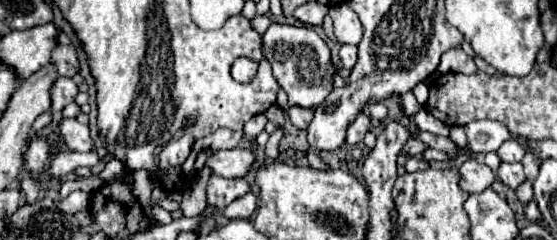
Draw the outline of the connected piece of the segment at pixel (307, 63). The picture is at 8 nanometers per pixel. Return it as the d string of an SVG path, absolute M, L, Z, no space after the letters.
M271 23L263 35L263 53L273 67L273 75L279 87L287 93L289 105L315 109L333 89L335 65L327 43L311 27L293 27Z

